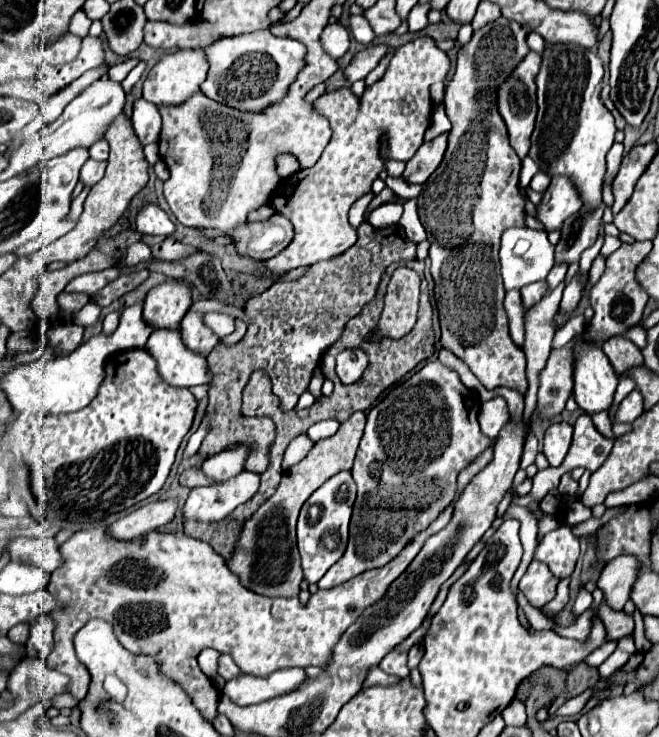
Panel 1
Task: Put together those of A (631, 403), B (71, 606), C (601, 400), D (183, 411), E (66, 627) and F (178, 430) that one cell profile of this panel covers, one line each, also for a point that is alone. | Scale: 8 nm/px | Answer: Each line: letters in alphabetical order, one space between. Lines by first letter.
A
B E
C
D F

